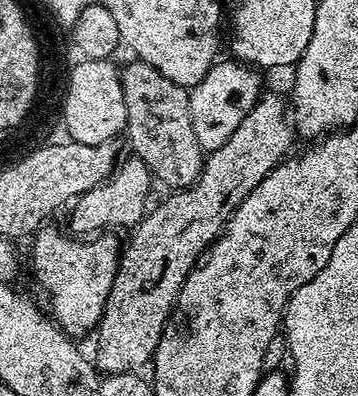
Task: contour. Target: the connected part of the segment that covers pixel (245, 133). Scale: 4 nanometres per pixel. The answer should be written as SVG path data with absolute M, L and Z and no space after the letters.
M262 94L252 109L239 121L239 129L227 137L219 149L208 152L201 164L201 175L189 187L183 187L169 193L158 207L150 206L141 222L132 228L129 244L120 248L121 260L117 263L115 281L111 281L111 293L107 293L107 305L103 317L97 325L97 355L95 366L105 375L118 375L124 371L140 372L140 367L148 368L157 351L161 338L167 334L165 327L169 323L169 314L177 307L177 297L198 257L217 240L225 229L226 223L235 213L235 209L290 154L289 146L295 140L295 127L291 122L287 103L277 95Z

